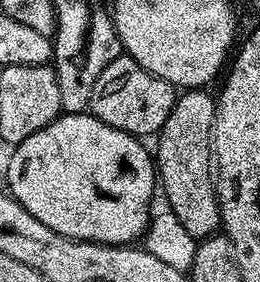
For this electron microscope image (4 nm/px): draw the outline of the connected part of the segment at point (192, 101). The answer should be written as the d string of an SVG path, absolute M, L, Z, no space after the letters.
M206 89L183 90L175 98L172 113L168 113L168 121L164 121L156 136L156 179L161 194L162 191L166 194L165 206L176 213L180 225L184 225L184 229L188 229L188 233L192 233L192 237L199 241L215 234L222 221L210 150L216 99L208 92Z

